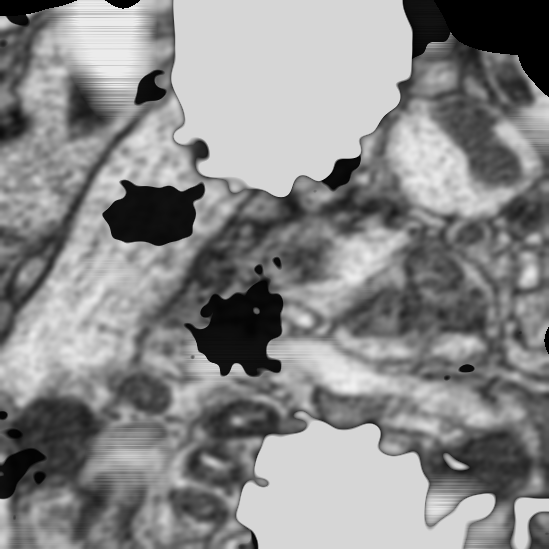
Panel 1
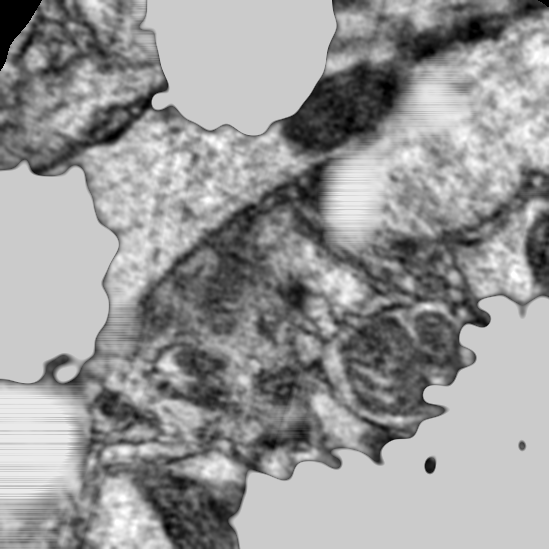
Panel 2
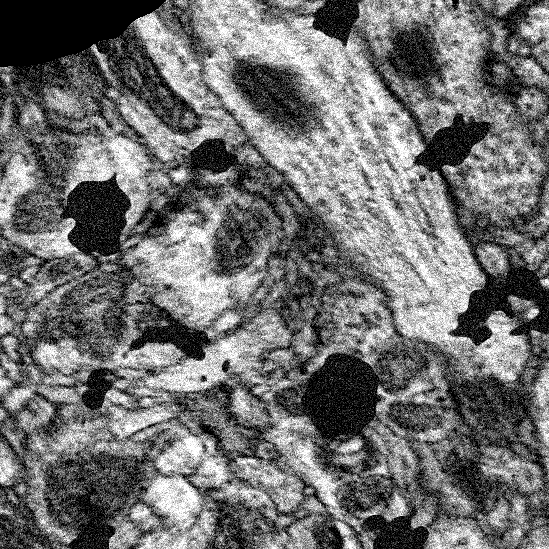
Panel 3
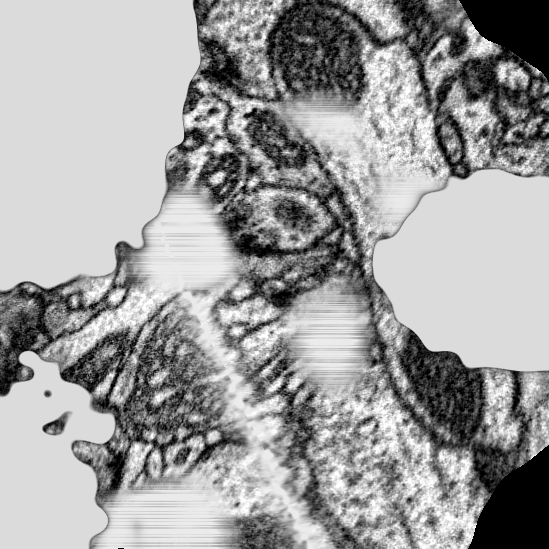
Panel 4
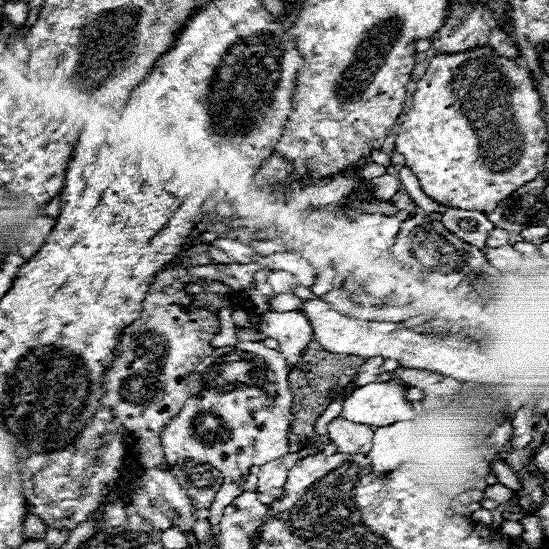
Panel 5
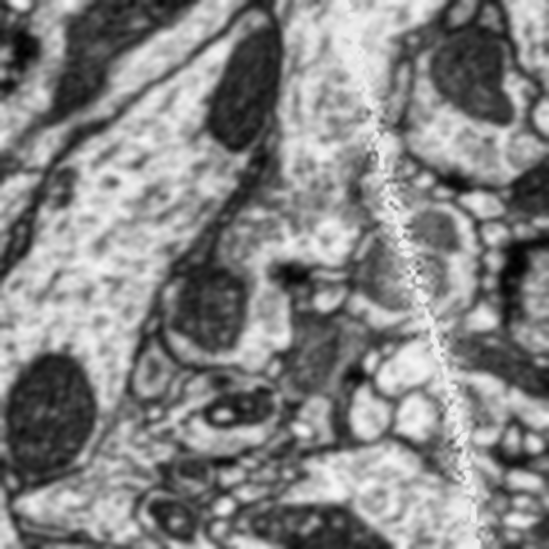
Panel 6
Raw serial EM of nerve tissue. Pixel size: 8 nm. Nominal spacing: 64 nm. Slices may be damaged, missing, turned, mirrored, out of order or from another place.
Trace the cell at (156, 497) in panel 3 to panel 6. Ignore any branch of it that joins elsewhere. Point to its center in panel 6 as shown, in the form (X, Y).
(415, 419)

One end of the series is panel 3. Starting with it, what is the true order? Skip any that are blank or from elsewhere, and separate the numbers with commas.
3, 1, 5, 4, 2, 6

